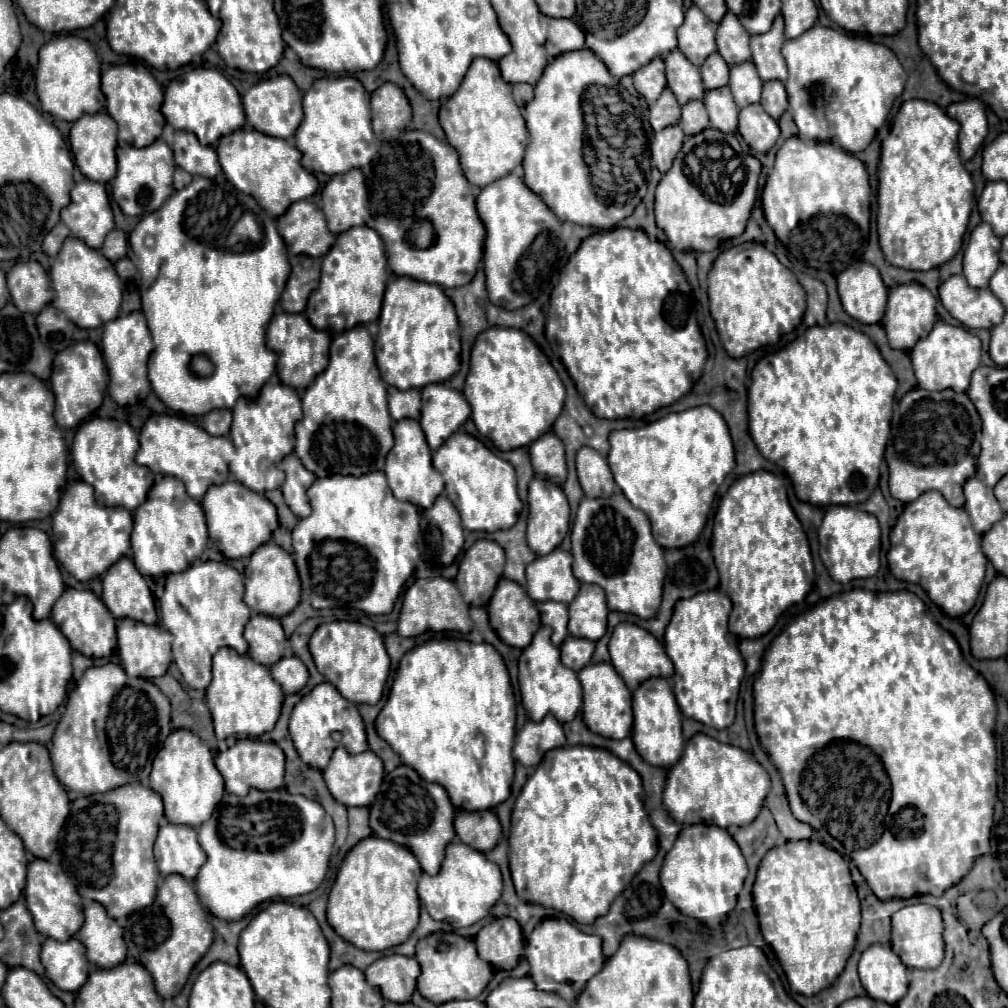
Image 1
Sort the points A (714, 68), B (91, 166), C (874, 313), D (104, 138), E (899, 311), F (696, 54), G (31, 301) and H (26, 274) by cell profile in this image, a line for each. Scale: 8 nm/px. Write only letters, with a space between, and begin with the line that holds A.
A
B D
C
E
F
G H

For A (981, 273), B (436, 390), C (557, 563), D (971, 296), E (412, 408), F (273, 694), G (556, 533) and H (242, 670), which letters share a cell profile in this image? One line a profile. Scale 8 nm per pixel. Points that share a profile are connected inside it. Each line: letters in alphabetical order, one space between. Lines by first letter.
A
B
C
D
E
F H
G

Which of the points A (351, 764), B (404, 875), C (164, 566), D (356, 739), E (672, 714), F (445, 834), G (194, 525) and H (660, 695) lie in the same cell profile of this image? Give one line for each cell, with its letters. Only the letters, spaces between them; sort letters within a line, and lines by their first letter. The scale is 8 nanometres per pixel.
A
B
C G
D
E H
F

